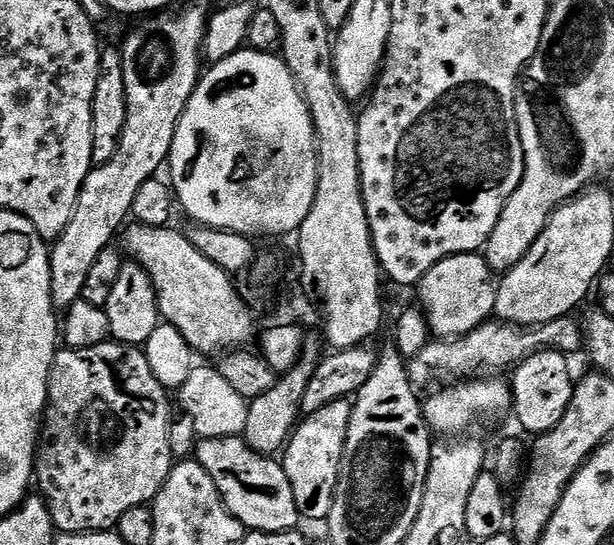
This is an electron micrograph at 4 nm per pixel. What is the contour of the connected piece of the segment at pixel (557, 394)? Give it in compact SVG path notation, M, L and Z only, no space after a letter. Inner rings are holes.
M547 349L544 351L536 351L530 357L526 357L520 363L516 364L511 372L510 386L512 388L512 405L511 414L516 414L516 419L529 431L529 436L535 437L546 433L550 429L554 429L554 425L558 425L558 421L562 421L562 413L566 413L566 405L570 405L572 400L572 389L574 386L574 378L572 379L572 371L568 368L569 356L562 351L553 351Z

